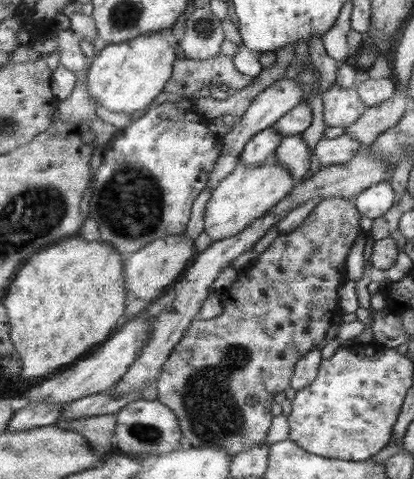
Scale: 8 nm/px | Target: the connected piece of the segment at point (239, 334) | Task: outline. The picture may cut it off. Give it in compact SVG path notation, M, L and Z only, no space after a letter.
M342 198L322 199L310 215L306 217L302 224L299 224L292 232L278 235L274 241L266 248L264 252L258 255L252 270L246 270L244 274L240 272L240 276L236 279L236 283L231 284L230 298L236 300L236 304L242 306L242 314L244 318L240 318L240 324L228 324L226 314L221 314L218 317L210 320L200 320L195 318L190 326L186 329L184 336L178 341L174 350L170 353L168 360L162 365L161 373L156 378L158 395L157 401L165 404L170 411L174 412L177 417L181 435L188 438L192 447L197 448L221 448L230 456L234 456L239 452L246 452L248 448L254 448L262 444L266 440L266 435L269 433L270 425L272 424L273 416L271 414L271 404L274 402L274 395L278 392L287 390L291 386L291 378L293 377L295 364L305 355L315 348L326 336L328 328L334 324L334 317L340 315L338 309L339 296L338 286L344 283L346 279L346 257L352 248L353 242L361 233L360 215L352 201Z

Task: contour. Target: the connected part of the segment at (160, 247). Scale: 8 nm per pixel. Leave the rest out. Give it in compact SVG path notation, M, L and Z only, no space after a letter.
M183 232L182 234L152 240L140 250L127 255L126 260L124 260L127 294L149 302L158 299L162 290L170 288L182 277L186 270L186 264L194 253L193 238L188 238L187 234Z

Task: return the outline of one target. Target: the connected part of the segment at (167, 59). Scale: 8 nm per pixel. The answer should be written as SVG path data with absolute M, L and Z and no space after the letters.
M173 26L165 28L164 31L140 35L126 42L98 48L99 55L94 57L86 77L86 88L95 108L100 103L100 106L110 112L132 114L136 110L146 108L164 90L165 84L172 76L173 64L177 59L174 50L179 45L179 40L172 30Z

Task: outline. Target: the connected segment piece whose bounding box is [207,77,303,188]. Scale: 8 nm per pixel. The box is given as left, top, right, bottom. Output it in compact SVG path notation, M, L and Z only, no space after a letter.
M286 77L275 82L271 87L263 90L253 101L252 104L246 109L246 112L237 119L232 132L228 132L222 139L222 148L220 151L220 158L212 168L209 182L207 186L214 188L220 183L229 173L232 173L234 167L238 165L238 157L242 155L242 151L246 144L254 137L254 134L272 127L273 124L281 117L284 116L291 108L301 104L303 98L302 87L295 81L295 79L287 79Z

